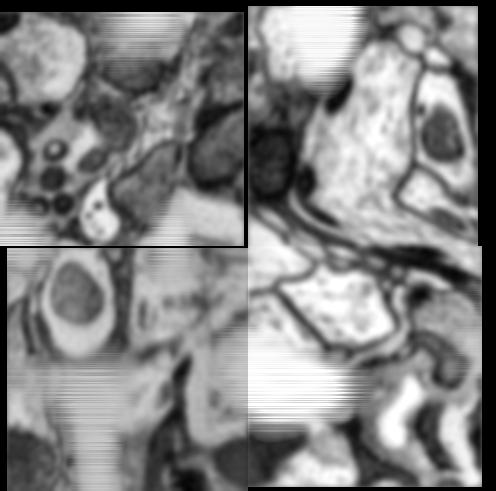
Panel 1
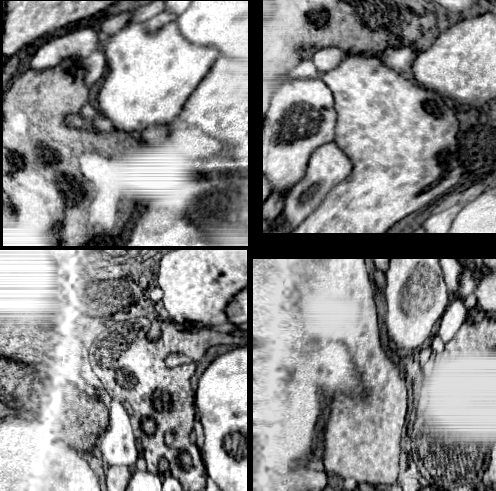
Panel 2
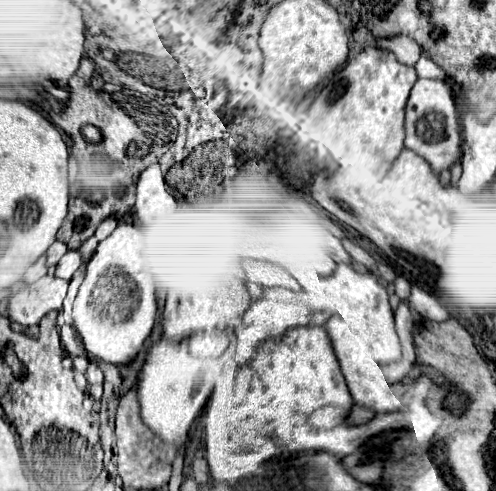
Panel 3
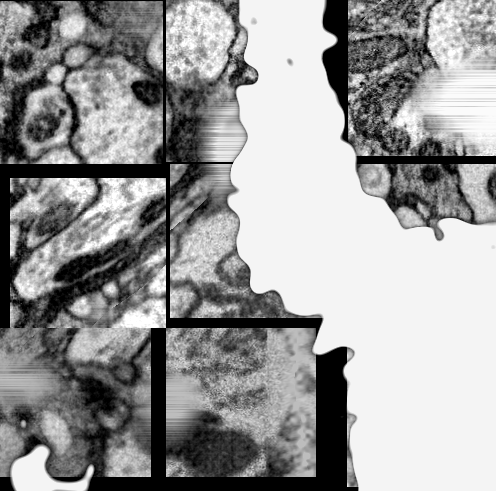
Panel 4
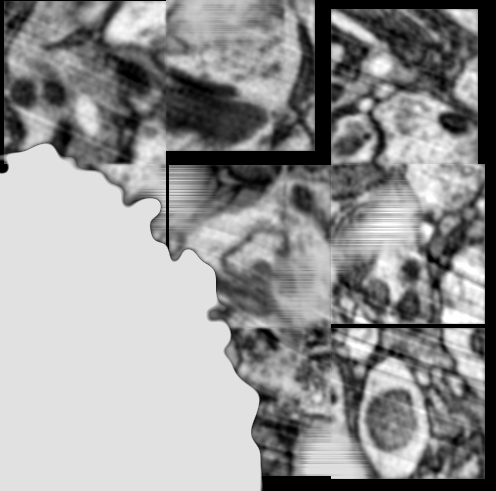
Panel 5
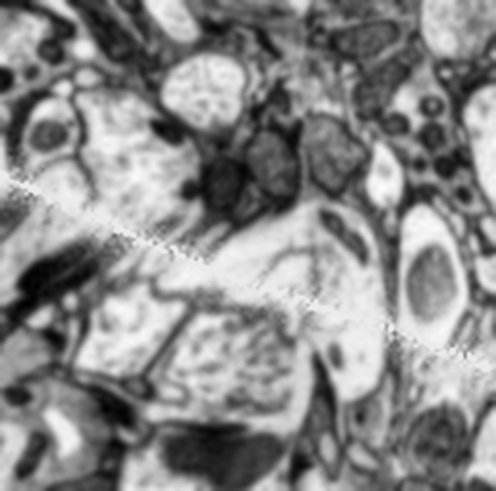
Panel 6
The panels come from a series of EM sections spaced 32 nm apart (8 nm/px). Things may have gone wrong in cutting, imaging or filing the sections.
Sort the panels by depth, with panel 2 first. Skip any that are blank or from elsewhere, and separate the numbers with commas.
2, 1, 3, 6, 4, 5

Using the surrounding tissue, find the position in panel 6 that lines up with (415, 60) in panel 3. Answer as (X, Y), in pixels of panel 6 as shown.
(73, 83)

